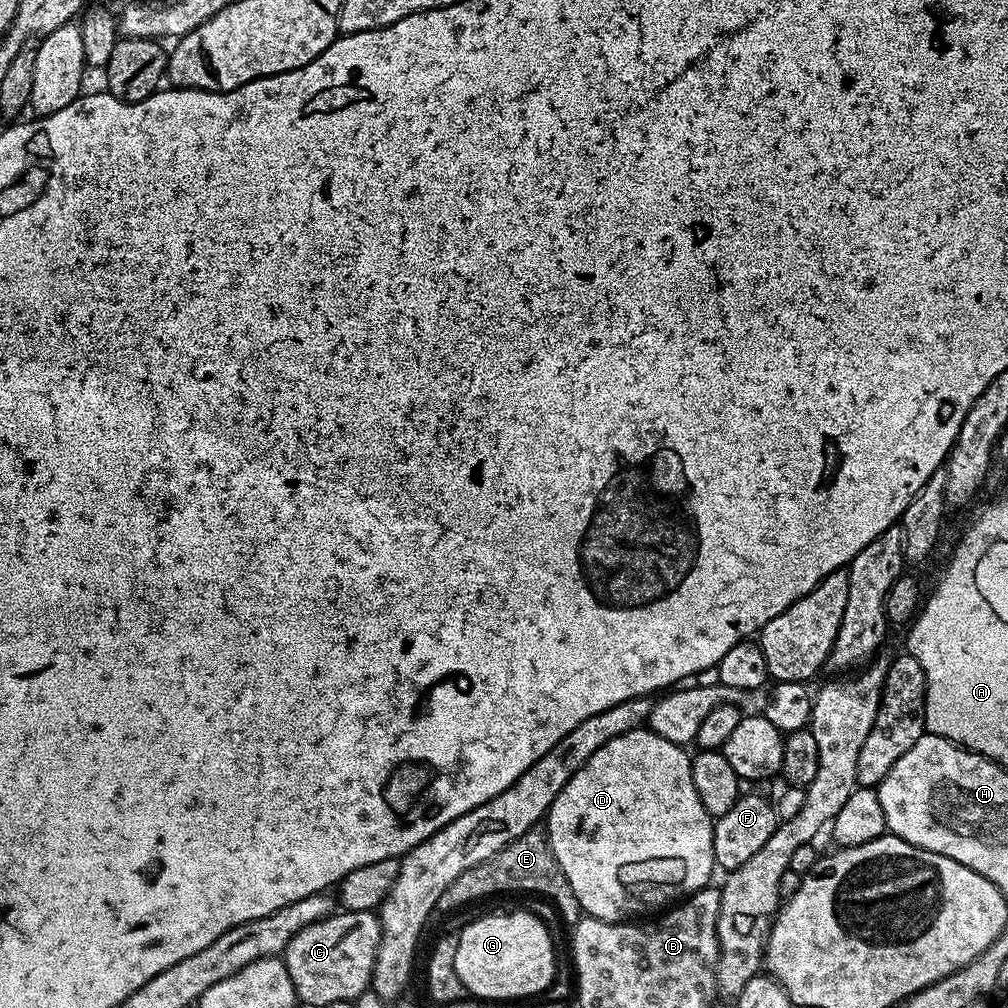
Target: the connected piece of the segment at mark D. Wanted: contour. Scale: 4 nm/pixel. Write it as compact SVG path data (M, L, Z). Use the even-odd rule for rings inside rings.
M639 730L624 732L618 738L606 742L606 746L602 746L590 758L586 758L586 762L582 762L582 766L578 766L578 770L574 770L574 774L570 774L566 786L562 786L558 798L551 806L551 816L550 839L555 844L558 858L566 870L566 878L570 878L570 886L574 886L574 894L580 903L581 913L588 920L597 920L600 924L636 922L667 909L673 902L680 902L696 895L707 885L704 883L707 882L708 875L712 872L712 863L717 863L718 860L712 833L714 813L702 802L698 790L694 790L694 782L690 782L687 751L681 745L670 742L666 738L651 736Z

